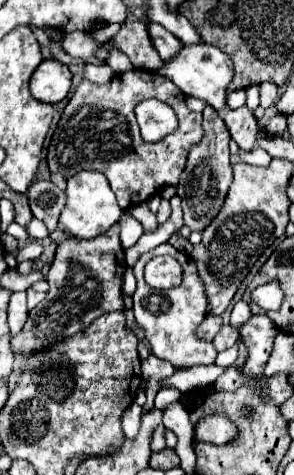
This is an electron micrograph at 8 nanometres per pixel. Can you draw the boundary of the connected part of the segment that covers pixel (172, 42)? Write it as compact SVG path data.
M150 24L148 34L150 34L152 44L164 62L172 62L174 56L180 54L180 50L184 48L184 44L176 36L172 36L166 28L162 28L160 24Z

